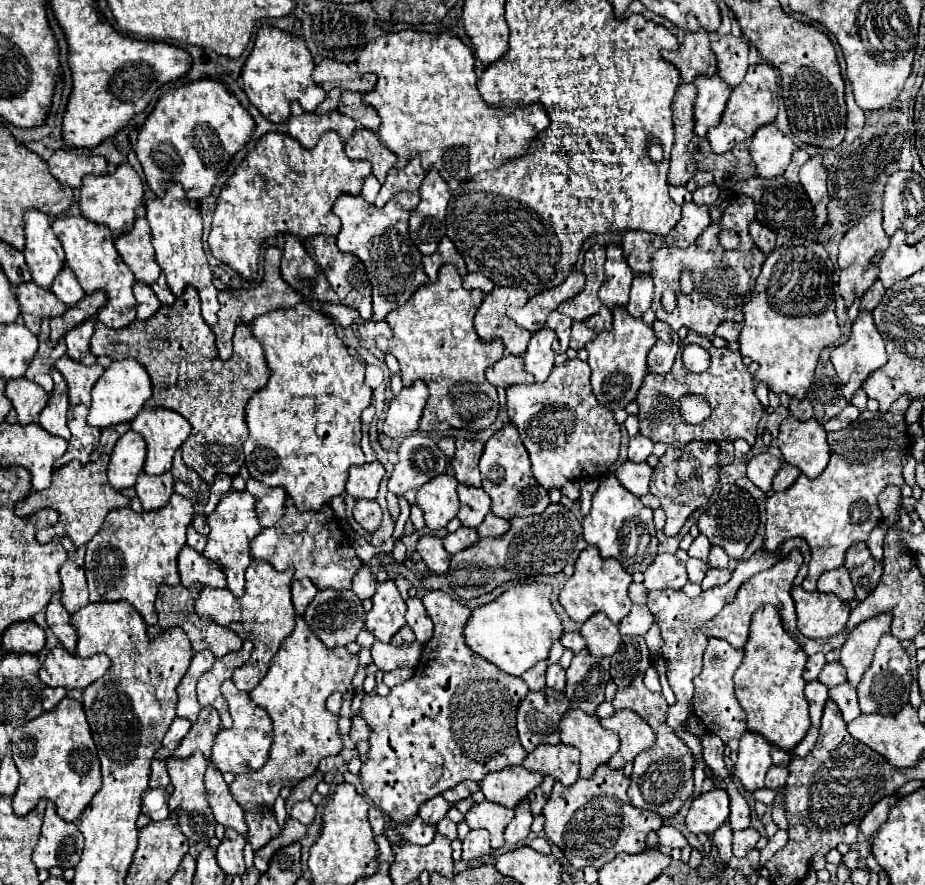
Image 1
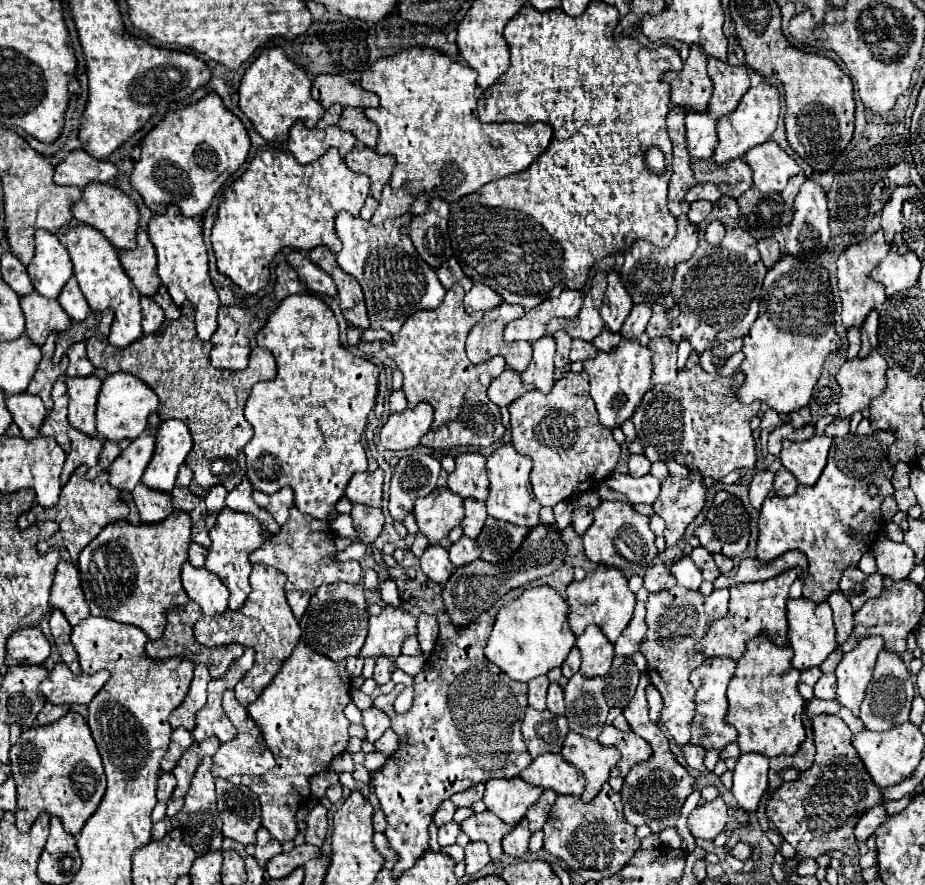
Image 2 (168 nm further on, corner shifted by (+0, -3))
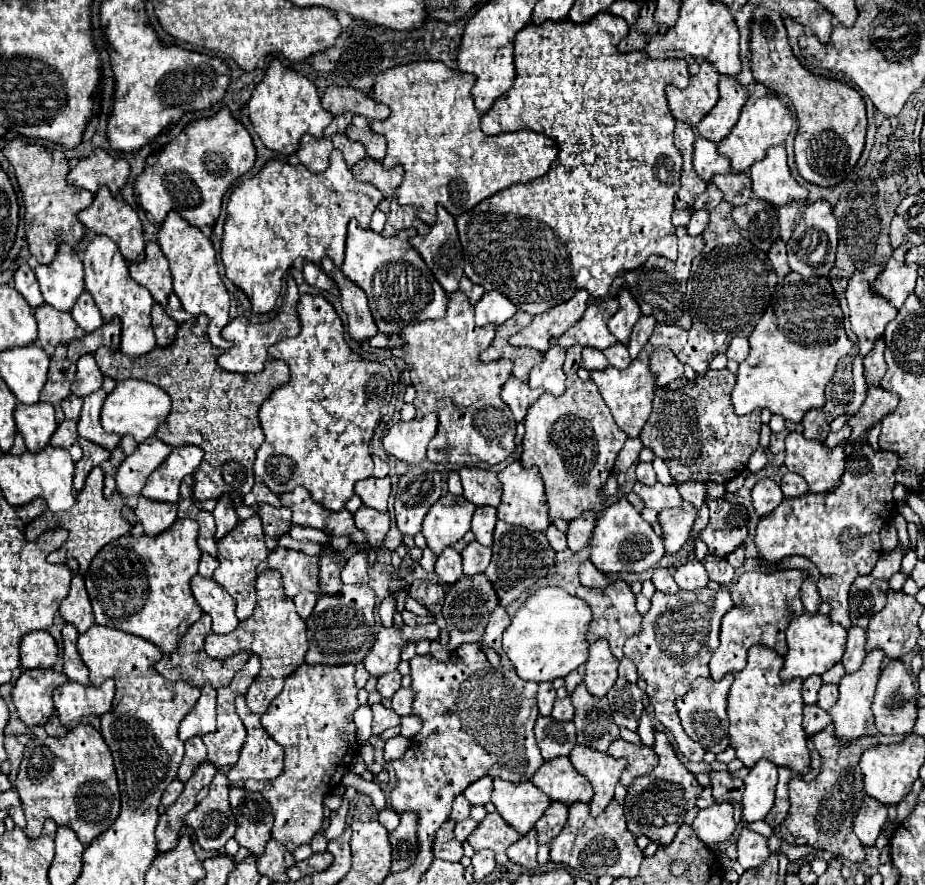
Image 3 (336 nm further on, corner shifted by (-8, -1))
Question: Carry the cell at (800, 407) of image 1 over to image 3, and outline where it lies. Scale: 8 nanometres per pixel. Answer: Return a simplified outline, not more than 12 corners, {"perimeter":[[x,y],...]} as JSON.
{"perimeter":[[811,409],[801,421],[807,439],[825,441],[827,421],[821,409]]}

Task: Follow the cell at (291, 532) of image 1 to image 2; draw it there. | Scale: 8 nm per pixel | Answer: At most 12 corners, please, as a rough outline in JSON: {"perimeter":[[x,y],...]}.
{"perimeter":[[295,507],[287,525],[249,555],[285,577],[285,589],[313,593],[359,583],[357,561],[337,563],[325,521]]}

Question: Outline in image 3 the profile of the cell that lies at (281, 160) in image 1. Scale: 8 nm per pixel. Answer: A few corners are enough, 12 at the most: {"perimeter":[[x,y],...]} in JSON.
{"perimeter":[[341,151],[271,159],[229,197],[225,275],[253,313],[297,257],[345,255],[381,193]]}

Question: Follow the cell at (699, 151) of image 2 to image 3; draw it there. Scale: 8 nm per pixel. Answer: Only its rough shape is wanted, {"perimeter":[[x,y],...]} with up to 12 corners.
{"perimeter":[[697,137],[693,167],[709,183],[717,173],[729,173],[729,159],[717,145]]}

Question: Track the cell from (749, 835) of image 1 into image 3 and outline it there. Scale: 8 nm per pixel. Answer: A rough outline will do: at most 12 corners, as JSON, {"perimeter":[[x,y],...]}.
{"perimeter":[[743,829],[737,839],[737,861],[755,869],[771,855],[767,839]]}

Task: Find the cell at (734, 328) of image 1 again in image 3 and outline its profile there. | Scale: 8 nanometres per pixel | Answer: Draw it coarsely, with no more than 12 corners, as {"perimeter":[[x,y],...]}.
{"perimeter":[[735,337],[725,355],[741,363],[749,351],[745,337]]}

